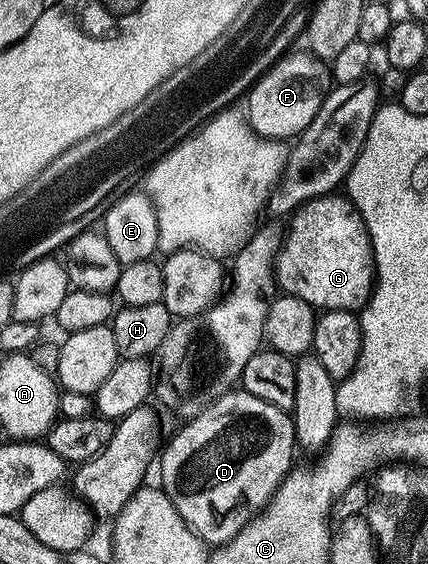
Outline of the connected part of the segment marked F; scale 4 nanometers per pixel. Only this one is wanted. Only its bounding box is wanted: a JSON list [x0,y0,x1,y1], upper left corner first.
[248,51,331,139]

